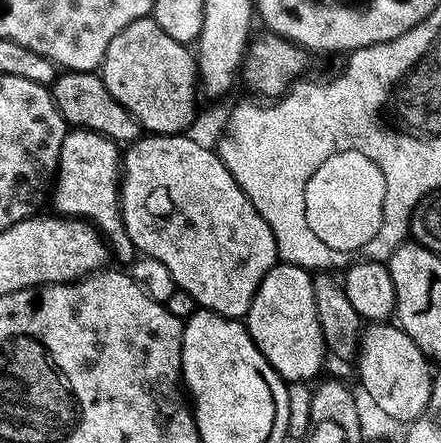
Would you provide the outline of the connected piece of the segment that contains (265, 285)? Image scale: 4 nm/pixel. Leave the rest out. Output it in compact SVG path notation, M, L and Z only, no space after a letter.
M281 261L269 270L251 301L247 326L255 345L263 353L263 357L267 357L269 364L281 374L282 379L290 384L305 383L308 379L316 380L322 374L321 366L324 365L325 359L327 360L327 352L319 329L319 317L315 313L313 275L304 267Z

